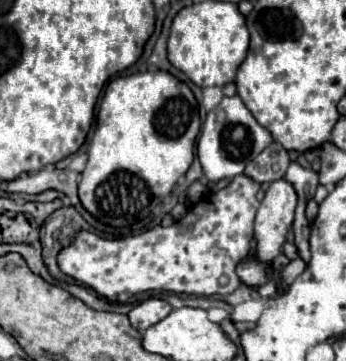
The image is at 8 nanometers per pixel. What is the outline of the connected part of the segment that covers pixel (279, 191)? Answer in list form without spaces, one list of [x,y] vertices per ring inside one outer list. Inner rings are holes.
[[[286,179],[270,183],[260,209],[256,213],[254,237],[258,241],[256,257],[268,265],[272,275],[272,261],[280,255],[280,247],[286,241],[286,233],[292,227],[296,209],[296,191]]]

